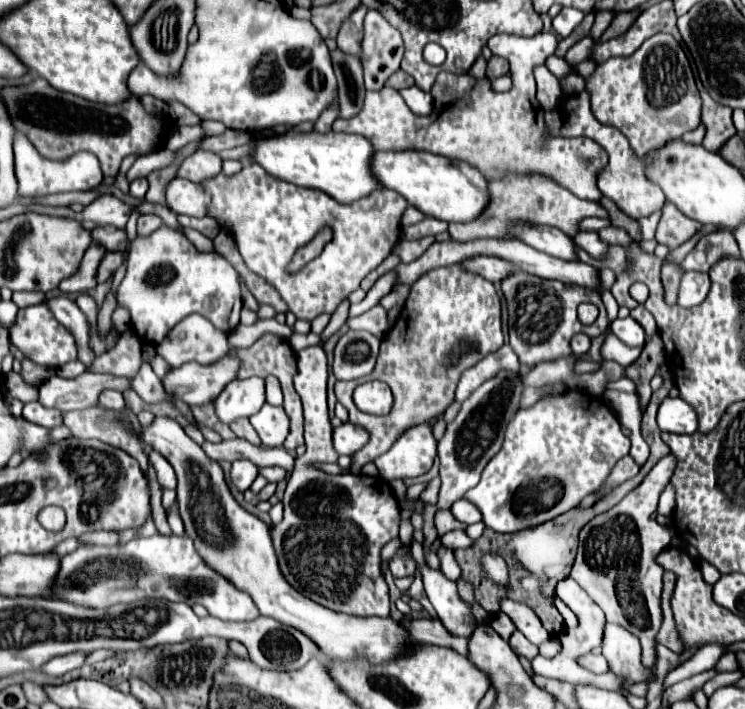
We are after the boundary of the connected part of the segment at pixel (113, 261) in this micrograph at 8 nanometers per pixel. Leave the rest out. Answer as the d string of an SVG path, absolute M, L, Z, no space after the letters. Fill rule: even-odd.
M106 253L100 261L100 267L98 267L98 273L96 273L96 281L98 283L104 283L124 261L124 253Z

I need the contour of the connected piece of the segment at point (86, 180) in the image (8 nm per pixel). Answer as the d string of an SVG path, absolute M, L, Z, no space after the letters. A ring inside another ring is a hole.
M14 133L14 167L18 179L18 195L24 197L38 197L38 195L52 195L52 193L68 193L68 191L90 191L100 185L102 169L98 159L92 153L78 151L66 161L50 161L44 159L34 145L22 133Z

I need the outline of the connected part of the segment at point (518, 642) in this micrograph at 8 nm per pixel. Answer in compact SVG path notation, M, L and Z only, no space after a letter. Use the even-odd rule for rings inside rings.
M518 631L512 633L512 651L518 657L526 657L526 659L534 659L538 655L538 649L530 641L526 641L526 637L522 637L522 633Z

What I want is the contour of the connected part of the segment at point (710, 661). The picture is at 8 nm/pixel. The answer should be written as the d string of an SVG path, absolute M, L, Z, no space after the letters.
M706 643L704 647L700 647L694 653L692 659L688 659L684 665L676 667L674 671L670 671L664 679L664 691L673 684L692 677L692 675L698 675L699 673L708 671L708 669L714 669L724 651L726 651L726 645L722 645L722 643Z

